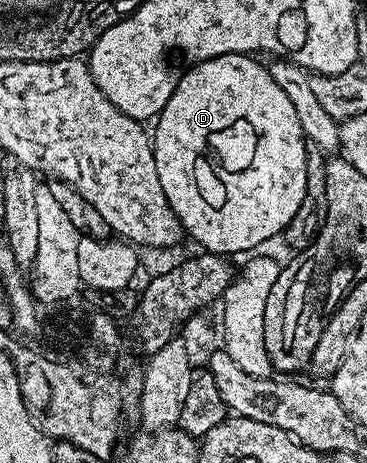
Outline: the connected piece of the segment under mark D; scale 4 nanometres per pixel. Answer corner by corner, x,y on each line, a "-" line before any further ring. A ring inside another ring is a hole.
251,54
246,55
219,55
218,57
214,57
213,59
207,59
206,61
202,61
201,63
195,63
194,66
189,67
187,71
185,71
184,76
178,81
178,85
174,89
174,93
170,93
170,101
166,101
166,105
163,109
160,110
160,114
155,116
154,124
156,123
156,135
151,136
152,141
152,156
154,157
154,161
158,165
158,181
162,181
162,193
166,193
166,201
170,201
170,209
174,209
174,213
178,217
178,221
180,222
181,228
185,232
188,231
193,235
194,238
197,239
198,242
201,243
203,250
205,252
211,253
213,255
222,255
225,257
233,257
232,255
240,255
243,251
248,251
247,253
255,252
257,249
263,248
260,247
263,245
267,239
272,239
279,236
285,229
286,225
290,225
290,221
294,217
294,213
298,213
298,205
302,205
302,201
306,197
306,138
302,131
302,126
298,123
298,116
294,111
294,105
290,103
289,97
283,93
281,86
277,84
276,81
271,76
269,68
265,66
263,63
260,64
258,60
259,58
253,57

